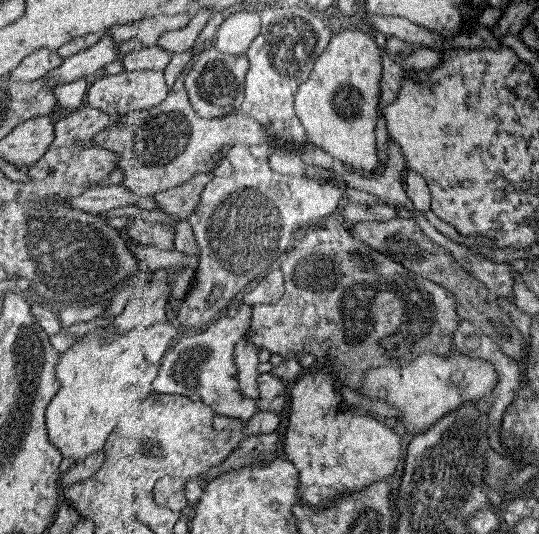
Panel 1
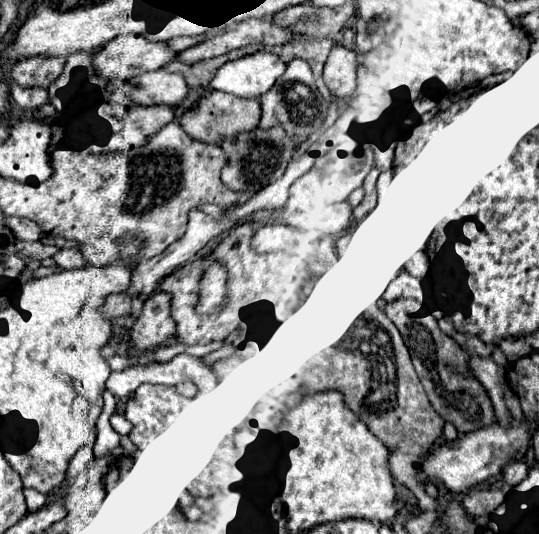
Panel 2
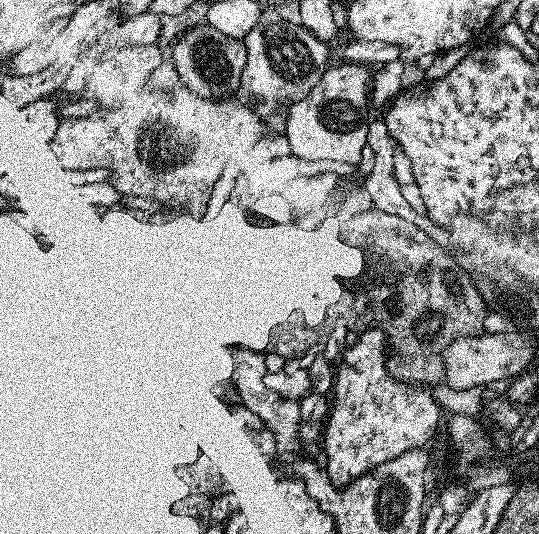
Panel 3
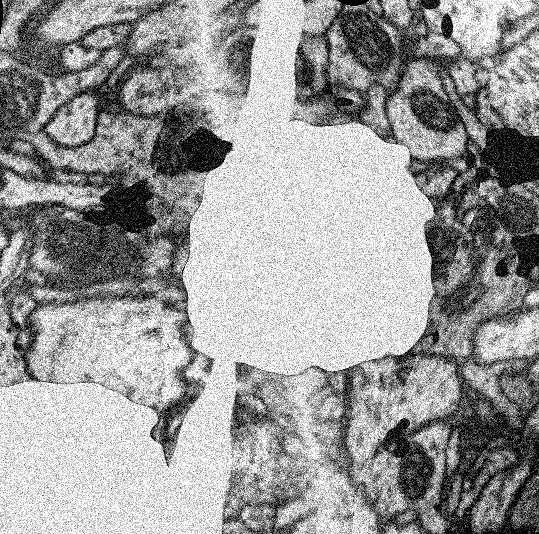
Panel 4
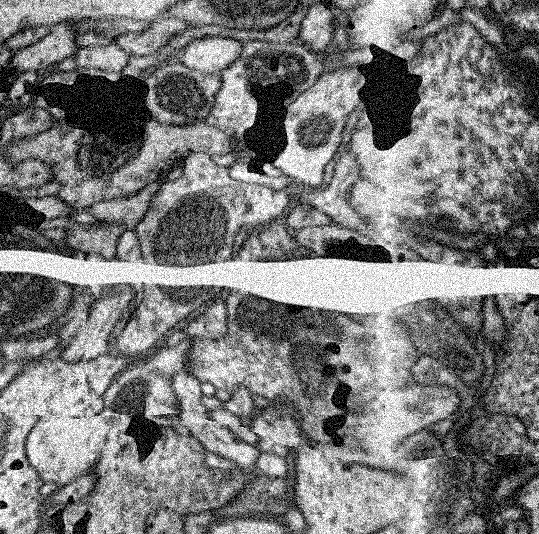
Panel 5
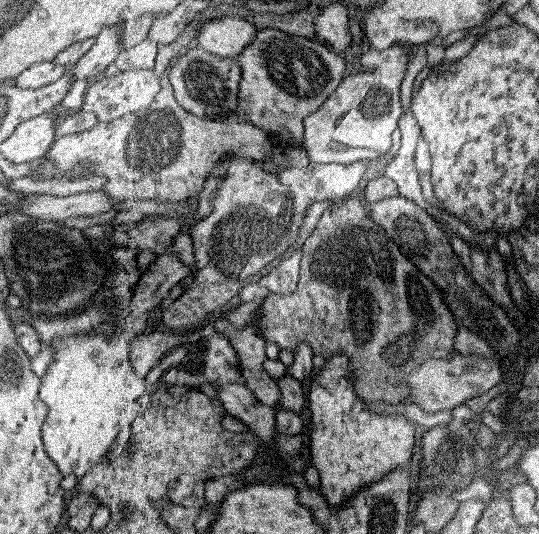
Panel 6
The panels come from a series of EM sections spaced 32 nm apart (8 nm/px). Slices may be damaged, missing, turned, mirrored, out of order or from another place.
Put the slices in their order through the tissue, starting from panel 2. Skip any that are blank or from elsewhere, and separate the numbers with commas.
2, 4, 3, 6, 5, 1

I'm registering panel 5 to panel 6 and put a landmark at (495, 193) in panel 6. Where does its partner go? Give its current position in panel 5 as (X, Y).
(476, 203)

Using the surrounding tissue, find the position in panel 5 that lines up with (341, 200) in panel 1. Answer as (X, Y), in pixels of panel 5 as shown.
(284, 207)

